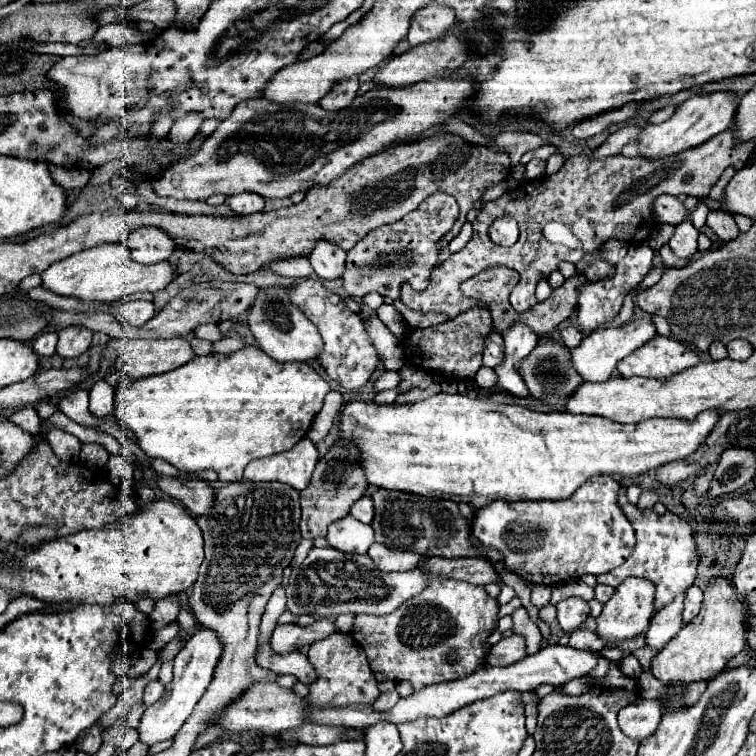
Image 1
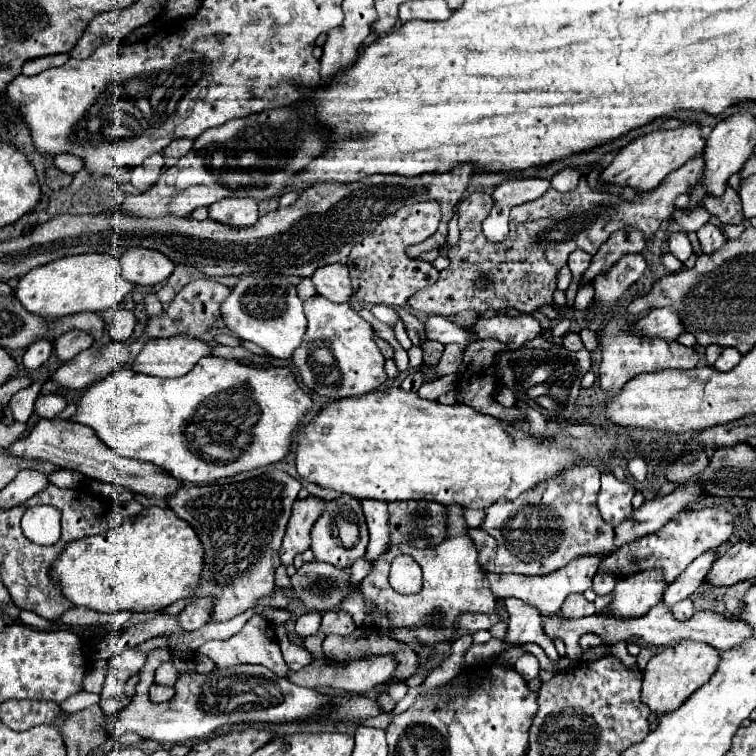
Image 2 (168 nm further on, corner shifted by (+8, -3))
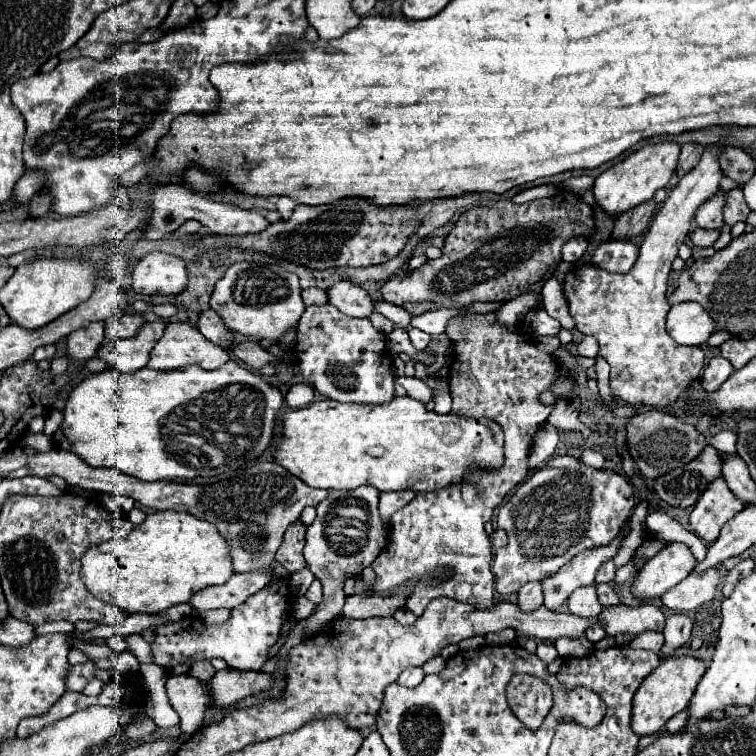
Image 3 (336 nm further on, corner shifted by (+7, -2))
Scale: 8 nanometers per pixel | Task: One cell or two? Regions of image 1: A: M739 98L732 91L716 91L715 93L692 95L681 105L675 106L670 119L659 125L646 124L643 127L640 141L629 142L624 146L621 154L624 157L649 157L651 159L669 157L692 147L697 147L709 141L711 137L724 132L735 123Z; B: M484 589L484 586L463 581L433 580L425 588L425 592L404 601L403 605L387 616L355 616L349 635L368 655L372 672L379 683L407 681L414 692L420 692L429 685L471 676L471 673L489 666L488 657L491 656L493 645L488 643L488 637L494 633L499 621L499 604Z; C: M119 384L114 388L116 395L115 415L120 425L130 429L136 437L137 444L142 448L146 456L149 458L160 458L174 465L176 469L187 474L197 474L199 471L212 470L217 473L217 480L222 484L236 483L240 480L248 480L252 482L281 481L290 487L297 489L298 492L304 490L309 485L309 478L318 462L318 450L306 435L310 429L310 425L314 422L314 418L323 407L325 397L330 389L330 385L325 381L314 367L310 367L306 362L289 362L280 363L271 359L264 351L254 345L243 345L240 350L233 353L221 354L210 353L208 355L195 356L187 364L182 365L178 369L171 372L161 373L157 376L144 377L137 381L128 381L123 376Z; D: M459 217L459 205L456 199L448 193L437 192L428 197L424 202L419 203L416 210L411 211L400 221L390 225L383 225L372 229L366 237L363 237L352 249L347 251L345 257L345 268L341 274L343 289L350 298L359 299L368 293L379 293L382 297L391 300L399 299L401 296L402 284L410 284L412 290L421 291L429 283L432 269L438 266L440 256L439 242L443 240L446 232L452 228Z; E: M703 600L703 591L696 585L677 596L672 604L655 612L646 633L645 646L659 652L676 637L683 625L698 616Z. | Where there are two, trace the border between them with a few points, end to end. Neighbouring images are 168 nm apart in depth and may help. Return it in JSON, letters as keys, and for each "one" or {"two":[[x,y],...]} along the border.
{"A":"one","B":"one","C":{"two":[[306,437],[304,436],[286,450],[252,460],[243,469],[242,476],[244,478]]},"D":"one","E":{"two":[[685,593],[682,601],[682,621],[684,624]]}}

